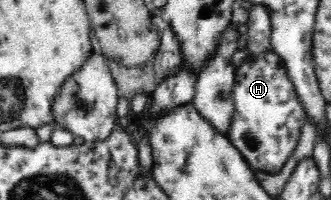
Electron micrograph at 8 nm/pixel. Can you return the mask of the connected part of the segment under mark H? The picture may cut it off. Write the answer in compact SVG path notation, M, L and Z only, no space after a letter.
M268 47L260 55L248 55L235 71L232 120L228 137L257 172L276 174L296 151L307 113L288 75L284 60Z

